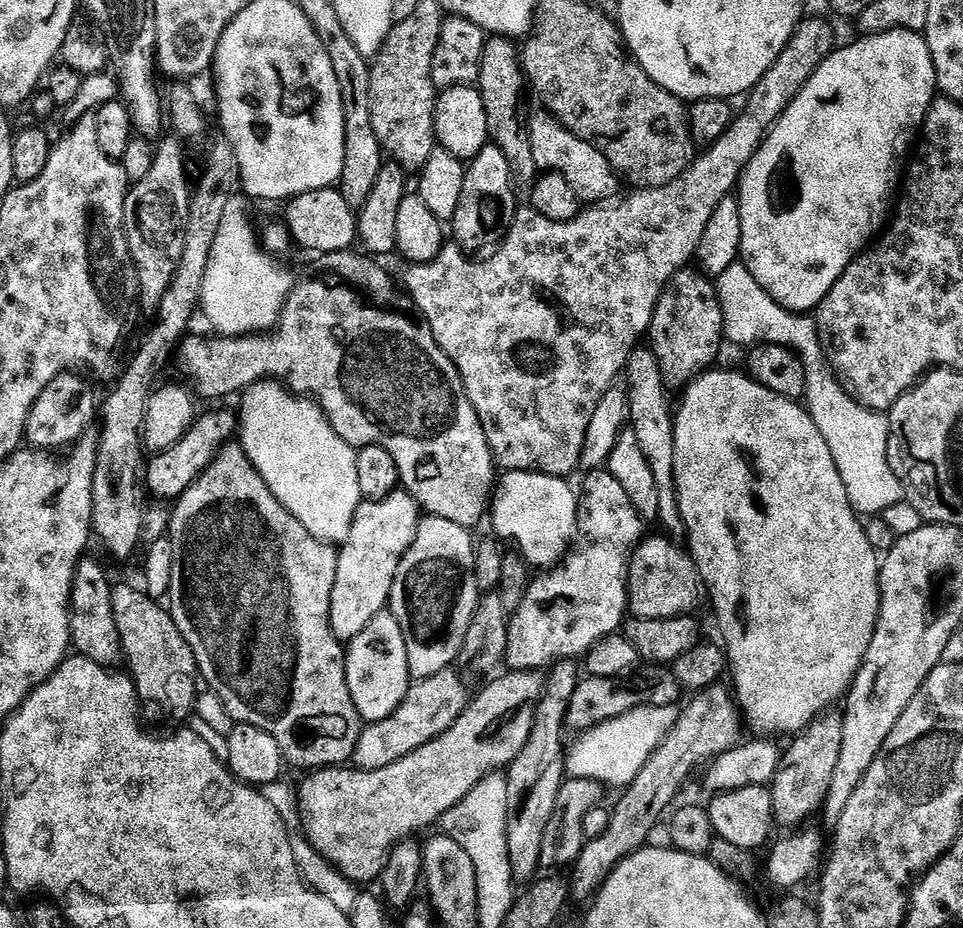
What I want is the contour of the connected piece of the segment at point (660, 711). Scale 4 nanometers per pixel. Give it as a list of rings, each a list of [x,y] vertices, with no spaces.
[[[675,707],[635,708],[618,718],[610,718],[610,722],[602,722],[593,728],[588,728],[585,732],[579,733],[575,737],[577,740],[573,744],[571,741],[570,747],[567,749],[567,775],[574,780],[578,778],[597,780],[598,783],[605,786],[611,786],[611,784],[627,786],[631,784],[632,779],[642,770],[642,766],[646,766],[646,762],[652,757],[654,750],[668,737],[668,732],[675,726],[677,717],[678,712]]]

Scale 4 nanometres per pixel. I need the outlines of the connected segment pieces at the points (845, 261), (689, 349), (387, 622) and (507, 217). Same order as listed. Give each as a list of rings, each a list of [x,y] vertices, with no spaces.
[[[894,28],[889,32],[876,35],[864,34],[859,38],[861,40],[856,40],[853,44],[846,45],[845,48],[837,47],[832,55],[824,59],[824,67],[817,75],[810,78],[810,82],[806,82],[806,86],[796,95],[794,102],[790,102],[790,106],[780,115],[776,125],[768,131],[767,138],[760,143],[760,148],[754,154],[754,158],[750,158],[750,162],[744,167],[744,173],[740,176],[738,185],[740,214],[744,218],[752,216],[752,224],[750,220],[740,239],[740,256],[743,263],[748,265],[752,277],[762,285],[764,291],[775,298],[776,303],[797,314],[808,314],[819,308],[826,294],[830,294],[830,290],[839,282],[853,260],[881,235],[882,229],[889,223],[890,213],[894,208],[892,195],[895,192],[897,195],[901,187],[910,149],[917,139],[918,130],[923,129],[924,119],[930,110],[932,101],[938,96],[934,58],[930,58],[930,46],[921,33]]]
[[[685,275],[683,277],[684,284],[680,284],[681,282],[673,283],[671,286],[664,289],[664,293],[660,295],[660,301],[658,302],[658,306],[654,310],[654,318],[652,319],[652,326],[650,329],[650,340],[652,336],[652,341],[650,341],[650,347],[652,353],[656,355],[656,360],[660,363],[660,369],[662,370],[662,378],[664,379],[665,384],[669,389],[674,390],[683,390],[688,387],[692,381],[698,379],[700,376],[703,376],[705,372],[709,371],[713,367],[712,364],[716,360],[716,355],[720,352],[720,340],[722,344],[722,337],[724,336],[724,319],[722,318],[722,306],[720,305],[720,297],[716,294],[716,286],[715,283],[711,279],[708,278],[699,278],[700,280],[695,280],[694,277]]]
[[[391,611],[379,612],[346,648],[346,682],[350,686],[350,698],[354,698],[357,717],[368,724],[390,718],[406,698],[411,680],[402,626],[398,626]]]
[[[495,146],[482,149],[467,165],[462,182],[462,198],[458,198],[458,210],[450,221],[451,231],[452,228],[456,231],[455,243],[465,253],[488,254],[503,244],[516,220],[518,201],[515,190],[506,157]]]

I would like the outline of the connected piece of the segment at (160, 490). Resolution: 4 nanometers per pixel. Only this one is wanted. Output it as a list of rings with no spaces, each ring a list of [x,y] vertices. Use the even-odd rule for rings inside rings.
[[[208,412],[197,415],[192,421],[188,433],[174,446],[170,446],[165,452],[157,452],[151,457],[152,461],[146,464],[146,488],[153,492],[160,500],[175,502],[180,499],[182,493],[196,481],[210,466],[213,456],[220,451],[221,447],[233,439],[234,429],[238,420],[235,415],[228,412]]]

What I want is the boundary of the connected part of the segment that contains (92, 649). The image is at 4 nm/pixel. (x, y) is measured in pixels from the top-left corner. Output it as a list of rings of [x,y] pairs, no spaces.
[[[89,558],[81,559],[80,564],[76,568],[76,573],[74,574],[74,582],[72,583],[72,642],[71,647],[73,649],[76,648],[81,657],[86,660],[93,660],[96,664],[100,664],[103,668],[112,670],[117,666],[116,663],[121,663],[122,657],[124,655],[124,647],[122,646],[122,642],[120,641],[120,635],[118,634],[118,626],[114,622],[114,602],[112,601],[112,589],[114,587],[113,581],[108,581],[106,577],[104,577],[104,568],[99,564],[96,560],[88,560]]]

